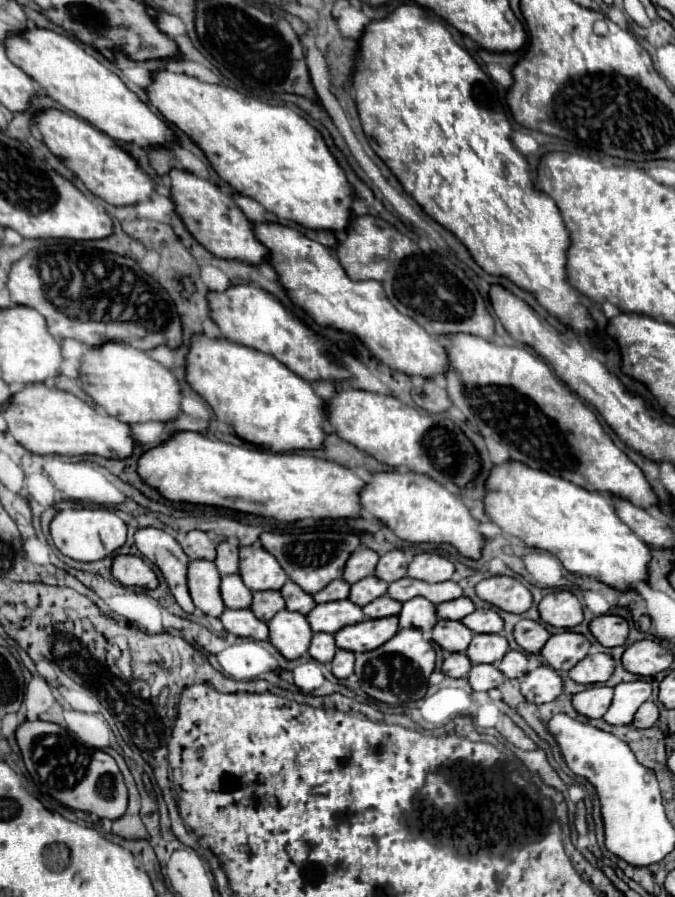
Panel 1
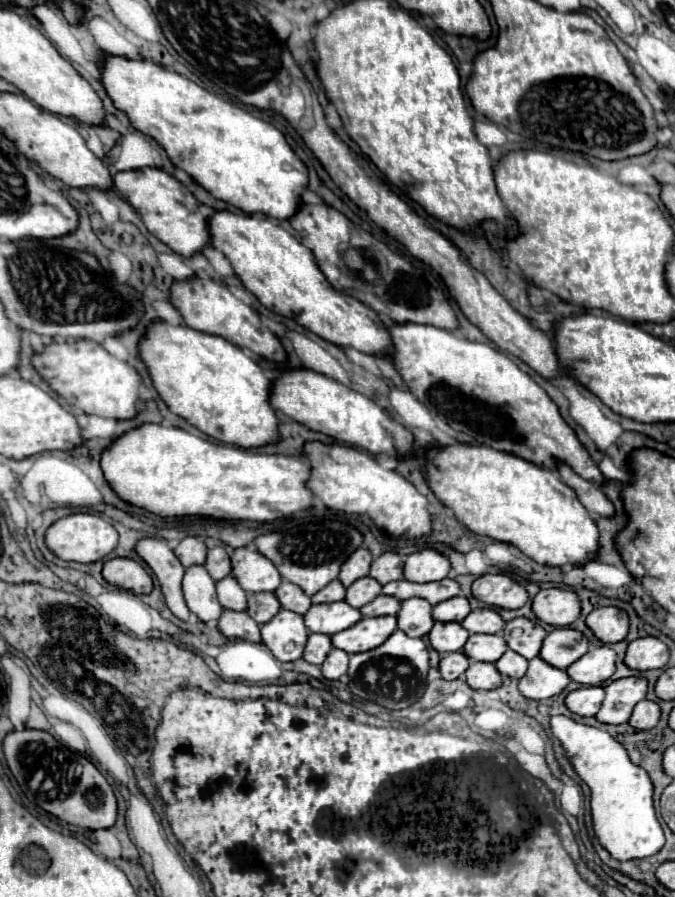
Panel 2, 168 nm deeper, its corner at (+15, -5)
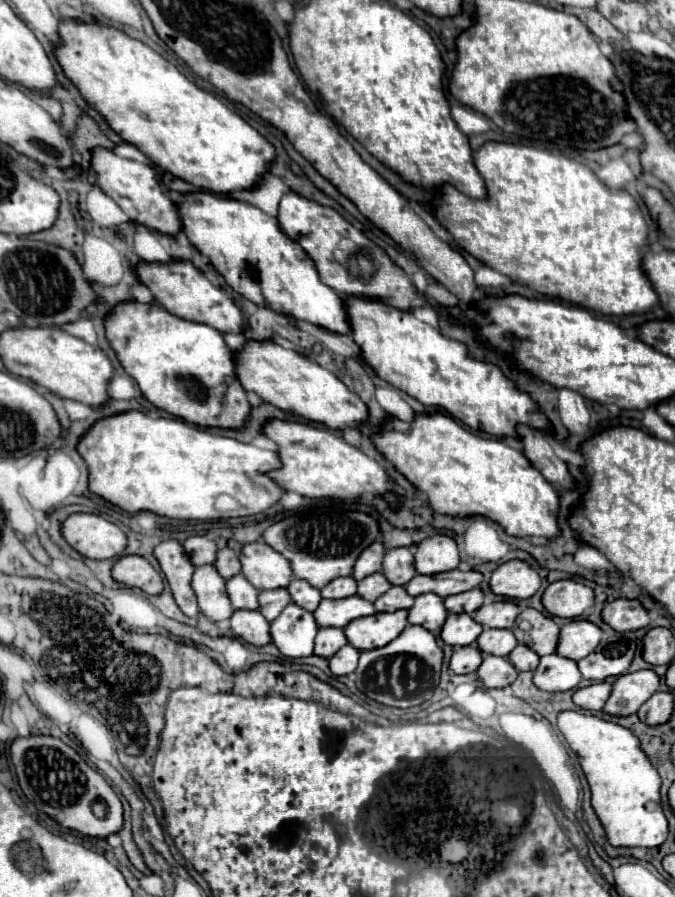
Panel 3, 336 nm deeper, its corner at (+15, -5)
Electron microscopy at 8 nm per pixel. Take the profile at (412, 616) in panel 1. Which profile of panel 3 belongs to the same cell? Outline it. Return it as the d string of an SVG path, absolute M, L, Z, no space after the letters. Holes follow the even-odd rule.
M432 592L416 596L416 602L408 612L410 612L408 614L410 624L420 624L428 630L440 630L448 618L448 610L444 608L444 598Z

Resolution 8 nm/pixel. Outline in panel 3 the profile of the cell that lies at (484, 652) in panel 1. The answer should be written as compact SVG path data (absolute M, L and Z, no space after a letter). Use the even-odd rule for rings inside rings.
M484 628L484 632L476 640L476 644L486 654L508 656L518 646L518 640L516 640L514 632L508 628Z

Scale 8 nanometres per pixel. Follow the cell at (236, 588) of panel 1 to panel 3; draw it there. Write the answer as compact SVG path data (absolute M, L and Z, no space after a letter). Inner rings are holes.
M236 574L226 582L228 596L232 598L234 608L258 610L258 590L244 578L244 574Z

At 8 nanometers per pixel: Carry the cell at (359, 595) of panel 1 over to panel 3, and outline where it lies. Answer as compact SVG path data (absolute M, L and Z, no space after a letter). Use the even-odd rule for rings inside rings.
M376 572L376 574L370 574L368 578L360 580L358 582L358 596L374 602L376 598L380 598L392 584L386 580L386 576L382 572Z

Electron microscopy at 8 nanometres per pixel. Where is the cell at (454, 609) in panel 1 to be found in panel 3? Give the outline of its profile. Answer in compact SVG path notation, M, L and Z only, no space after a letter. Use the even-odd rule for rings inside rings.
M474 588L474 590L468 590L468 592L462 592L462 594L454 594L454 596L448 596L444 600L444 606L450 610L450 612L466 612L466 614L474 614L484 602L484 592L480 588Z

